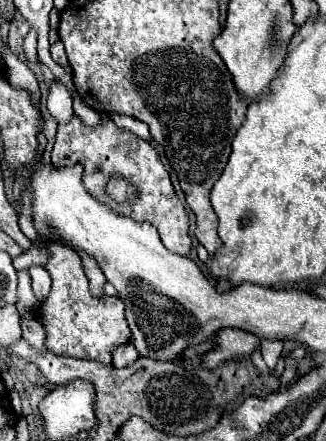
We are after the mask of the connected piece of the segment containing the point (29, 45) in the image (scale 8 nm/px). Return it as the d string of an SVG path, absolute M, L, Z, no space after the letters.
M30 28L30 32L24 38L24 52L26 52L28 60L32 60L32 62L36 62L36 42L38 42L36 38L38 36L36 36L36 30L34 28Z

